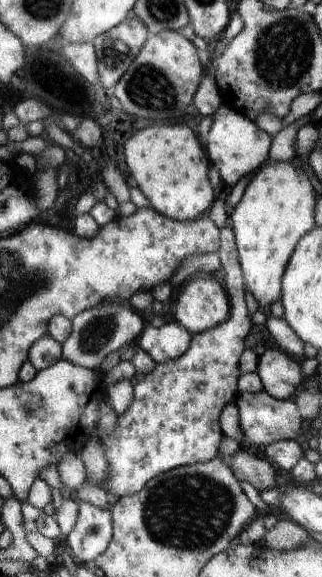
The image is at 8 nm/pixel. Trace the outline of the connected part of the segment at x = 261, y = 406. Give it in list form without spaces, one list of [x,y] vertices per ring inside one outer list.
[[[265,390],[260,393],[240,393],[235,396],[236,405],[238,405],[238,413],[240,413],[240,429],[244,433],[244,439],[248,445],[244,445],[241,449],[249,451],[248,447],[257,450],[257,453],[261,455],[266,445],[274,443],[274,441],[281,440],[296,440],[299,441],[302,438],[302,422],[300,411],[296,406],[296,403],[291,398],[290,400],[278,400],[272,398]]]

